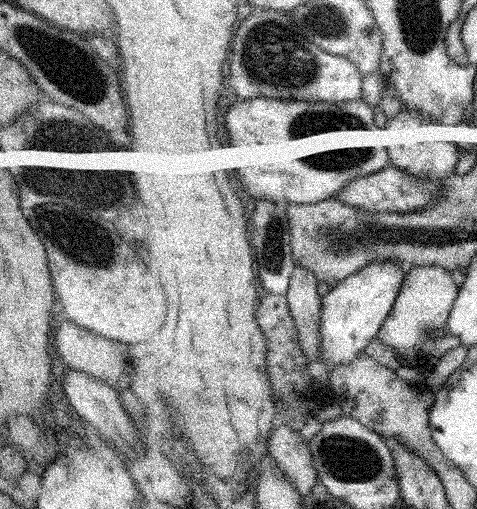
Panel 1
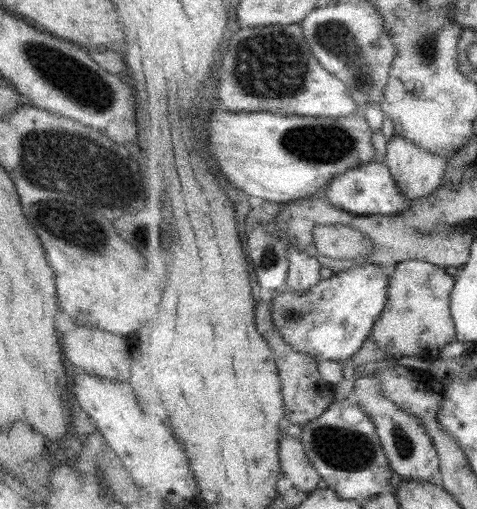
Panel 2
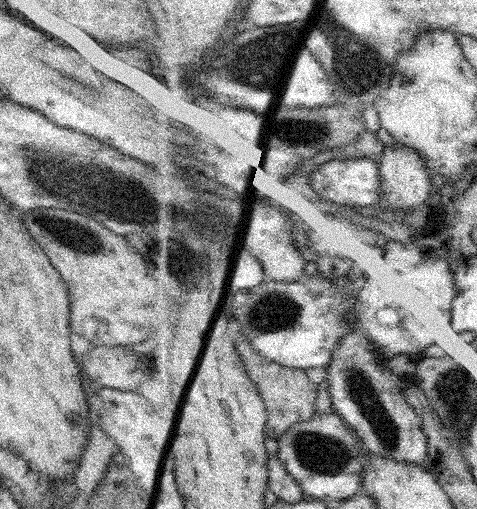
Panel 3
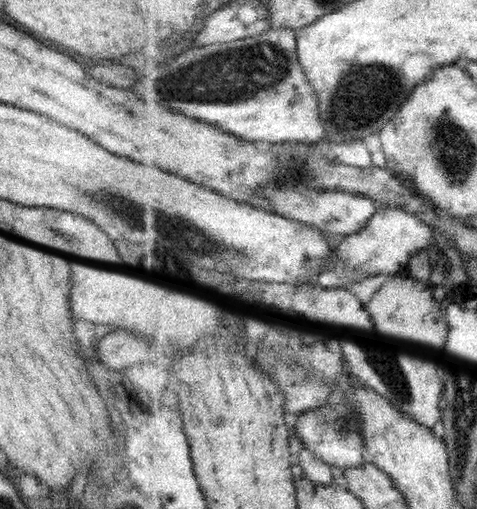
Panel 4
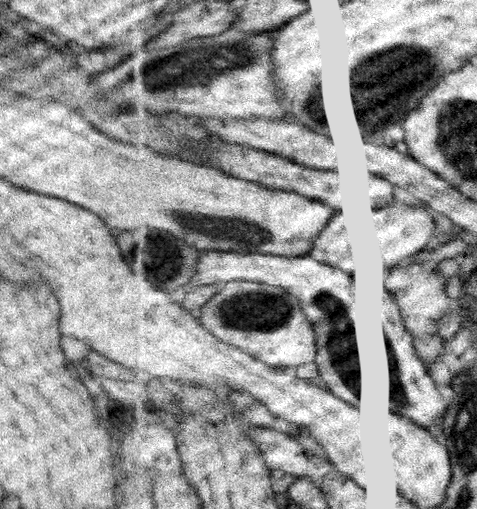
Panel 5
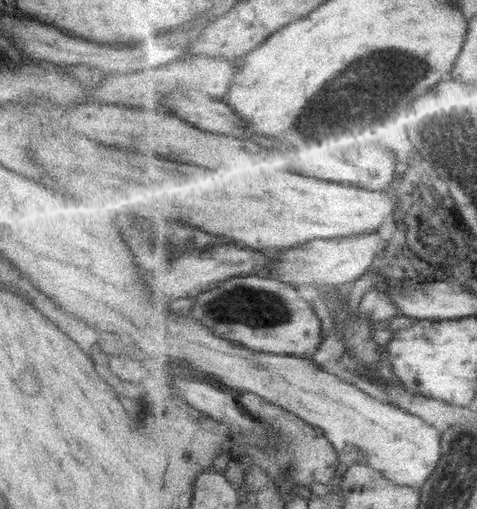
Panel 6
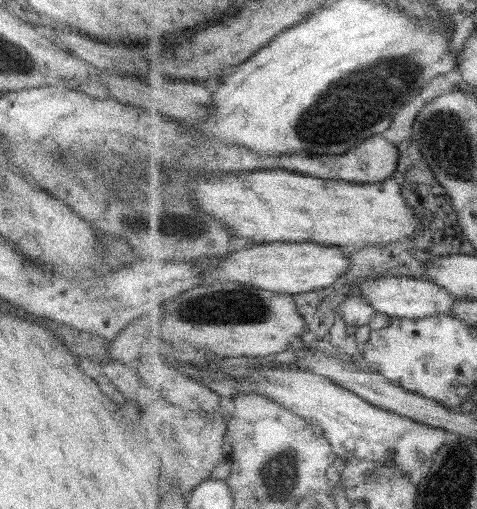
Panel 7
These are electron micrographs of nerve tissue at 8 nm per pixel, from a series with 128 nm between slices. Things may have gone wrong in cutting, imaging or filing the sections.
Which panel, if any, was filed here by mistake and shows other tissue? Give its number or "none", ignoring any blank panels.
none

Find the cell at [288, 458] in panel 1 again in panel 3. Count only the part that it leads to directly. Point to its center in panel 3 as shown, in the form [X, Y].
[282, 483]

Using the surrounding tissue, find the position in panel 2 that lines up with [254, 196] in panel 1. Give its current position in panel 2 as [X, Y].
[254, 189]

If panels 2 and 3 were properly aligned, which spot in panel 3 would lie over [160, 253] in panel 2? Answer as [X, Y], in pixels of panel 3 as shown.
[169, 265]

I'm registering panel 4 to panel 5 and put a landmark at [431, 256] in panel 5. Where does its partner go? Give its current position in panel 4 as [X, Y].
[410, 279]

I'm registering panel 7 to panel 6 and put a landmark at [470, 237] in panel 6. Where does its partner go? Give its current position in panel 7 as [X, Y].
[464, 238]

